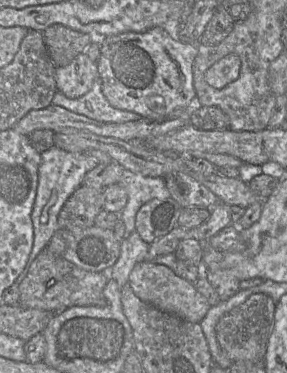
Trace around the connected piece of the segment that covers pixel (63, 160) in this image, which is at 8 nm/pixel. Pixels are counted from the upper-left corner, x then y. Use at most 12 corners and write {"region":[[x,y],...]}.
{"region":[[52,146],[41,154],[33,246],[16,282],[58,229],[64,203],[97,160]]}

